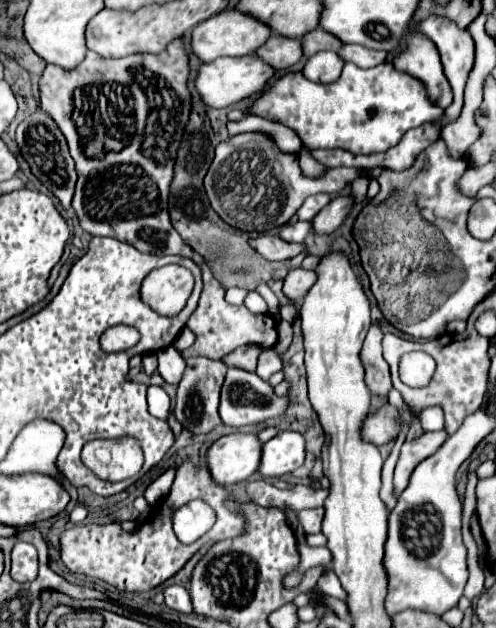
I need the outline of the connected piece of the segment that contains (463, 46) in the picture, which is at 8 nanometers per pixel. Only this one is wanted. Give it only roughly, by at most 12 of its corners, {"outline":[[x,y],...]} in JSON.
{"outline":[[430,16],[420,30],[438,46],[454,102],[448,122],[462,110],[474,66],[474,40],[452,20]]}

